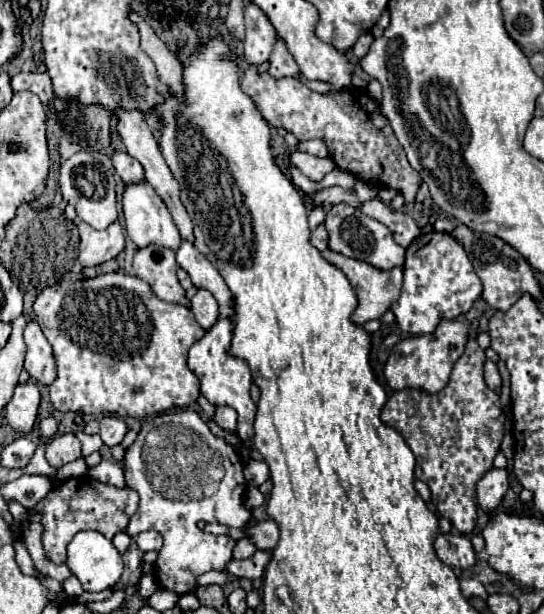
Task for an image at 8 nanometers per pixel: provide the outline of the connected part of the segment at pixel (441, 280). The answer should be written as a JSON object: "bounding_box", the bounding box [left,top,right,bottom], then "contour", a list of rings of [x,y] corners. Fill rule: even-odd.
{"bounding_box":[391,233,481,335],"contour":[[[423,233],[417,241],[407,247],[403,265],[403,287],[391,311],[395,313],[397,325],[409,335],[433,333],[441,319],[455,319],[467,313],[473,303],[481,297],[481,281],[459,241],[449,233]]]}

